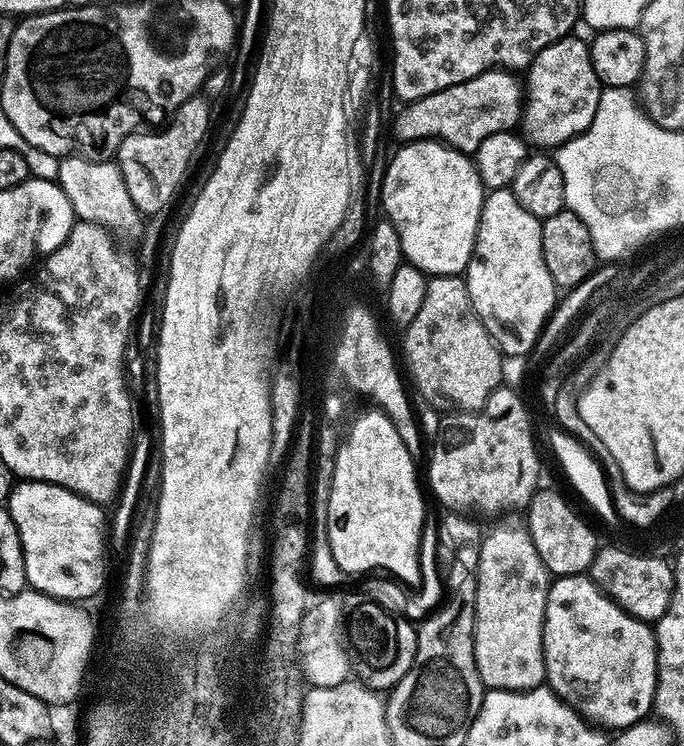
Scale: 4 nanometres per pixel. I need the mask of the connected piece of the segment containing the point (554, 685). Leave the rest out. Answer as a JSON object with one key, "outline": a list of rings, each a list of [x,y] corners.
{"outline":[[[587,575],[558,576],[549,583],[544,615],[546,684],[581,716],[606,730],[623,730],[645,719],[654,708],[657,663],[655,631],[619,608]]]}

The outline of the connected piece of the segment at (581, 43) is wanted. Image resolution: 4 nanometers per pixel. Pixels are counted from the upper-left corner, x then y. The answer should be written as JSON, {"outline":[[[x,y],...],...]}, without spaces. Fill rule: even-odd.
{"outline":[[[569,34],[558,42],[546,46],[532,59],[526,69],[526,75],[528,75],[528,84],[526,80],[526,105],[522,113],[522,132],[529,145],[537,144],[540,147],[537,149],[540,150],[555,150],[567,140],[572,140],[579,132],[585,132],[590,122],[594,122],[602,83],[594,70],[587,39],[579,40],[576,34]]]}

